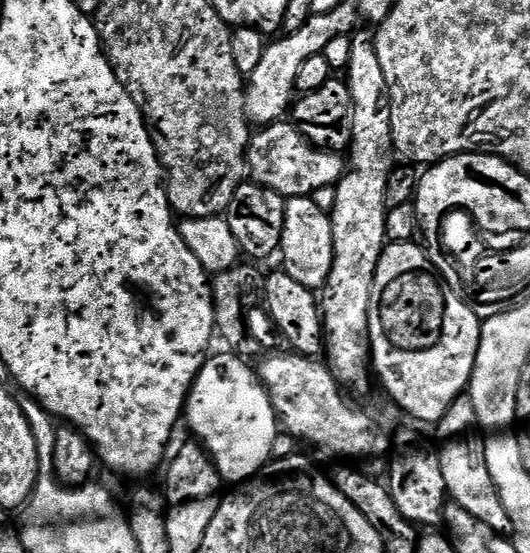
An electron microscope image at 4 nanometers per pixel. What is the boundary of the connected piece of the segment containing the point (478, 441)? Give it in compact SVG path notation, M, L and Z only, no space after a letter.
M463 394L452 402L452 406L448 406L448 414L444 414L444 418L436 425L439 438L450 440L438 452L440 470L444 470L446 494L453 503L468 510L472 518L484 522L484 526L492 526L492 530L510 534L514 530L512 518L508 510L504 510L504 502L492 482L492 474L488 474L486 445L476 427L477 423L476 410L472 406L469 395Z

